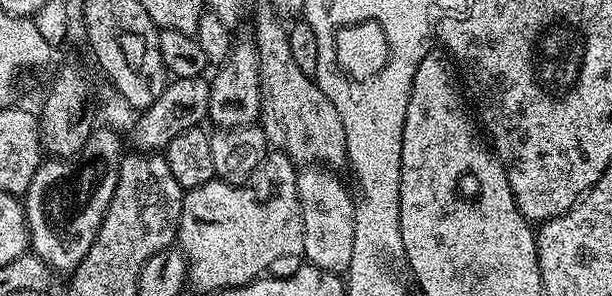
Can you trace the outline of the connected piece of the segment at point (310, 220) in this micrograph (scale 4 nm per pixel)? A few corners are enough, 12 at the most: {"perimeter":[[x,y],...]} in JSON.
{"perimeter":[[321,165],[302,166],[297,192],[304,258],[345,273],[355,199]]}

